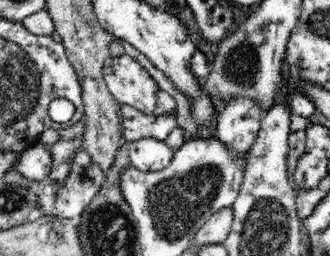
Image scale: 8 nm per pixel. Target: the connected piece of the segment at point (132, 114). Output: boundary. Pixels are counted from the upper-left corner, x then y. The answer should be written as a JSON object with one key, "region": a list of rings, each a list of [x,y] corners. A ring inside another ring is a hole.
{"region":[[[132,105],[119,106],[121,128],[126,141],[138,141],[147,137],[165,140],[173,129],[176,129],[175,111],[158,116],[146,115]]]}

